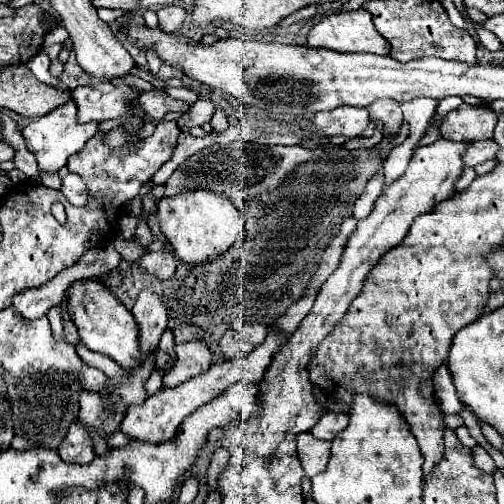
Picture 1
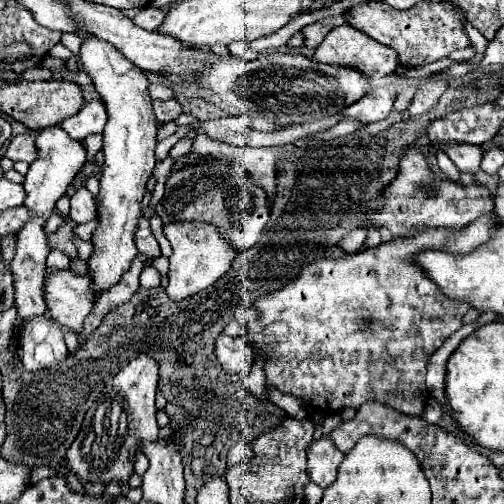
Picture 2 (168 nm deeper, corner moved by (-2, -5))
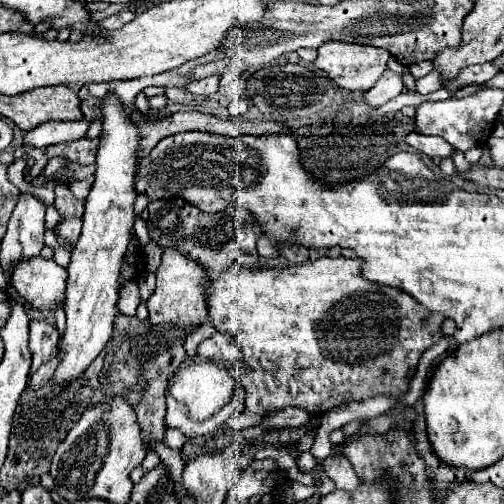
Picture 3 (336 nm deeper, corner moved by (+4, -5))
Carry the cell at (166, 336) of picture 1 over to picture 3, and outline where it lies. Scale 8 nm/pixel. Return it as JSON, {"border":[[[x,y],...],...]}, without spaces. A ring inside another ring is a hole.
{"border":[[[156,444],[154,450],[156,450],[156,454],[160,456],[160,460],[170,468],[168,476],[176,482],[178,488],[184,488],[184,484],[182,484],[182,468],[184,468],[184,460],[180,458],[180,450],[170,450],[166,444]]]}

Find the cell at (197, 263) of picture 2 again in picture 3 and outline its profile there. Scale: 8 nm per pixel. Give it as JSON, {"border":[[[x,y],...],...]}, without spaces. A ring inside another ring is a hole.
{"border":[[[168,248],[162,254],[162,264],[158,266],[156,272],[156,290],[146,302],[150,312],[150,324],[174,326],[178,330],[188,330],[204,324],[208,318],[208,308],[204,302],[206,282],[208,282],[208,272],[204,268],[198,268],[192,260],[186,260],[180,252]]]}

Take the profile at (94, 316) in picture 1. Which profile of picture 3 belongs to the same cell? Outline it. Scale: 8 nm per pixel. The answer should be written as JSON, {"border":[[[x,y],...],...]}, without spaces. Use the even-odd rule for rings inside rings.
{"border":[[[36,256],[14,264],[10,286],[14,286],[14,290],[22,294],[22,298],[26,298],[36,310],[52,314],[54,306],[64,302],[66,276],[66,270],[54,260]]]}

